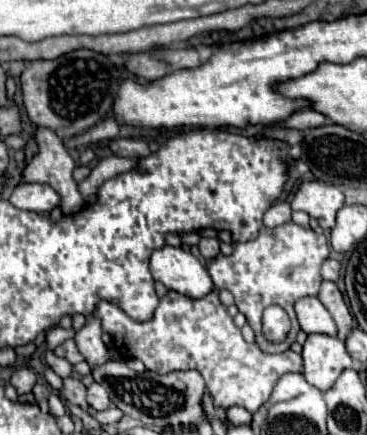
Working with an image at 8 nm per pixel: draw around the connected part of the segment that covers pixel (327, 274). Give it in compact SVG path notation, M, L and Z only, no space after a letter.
M326 259L322 265L322 277L328 281L338 281L340 277L340 263L334 259Z

